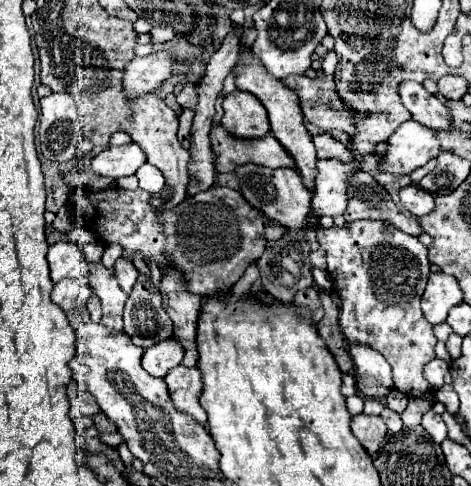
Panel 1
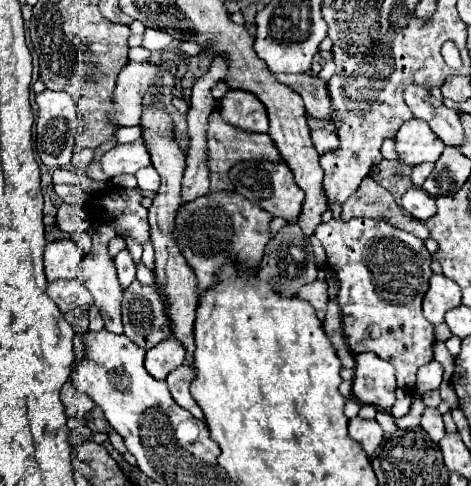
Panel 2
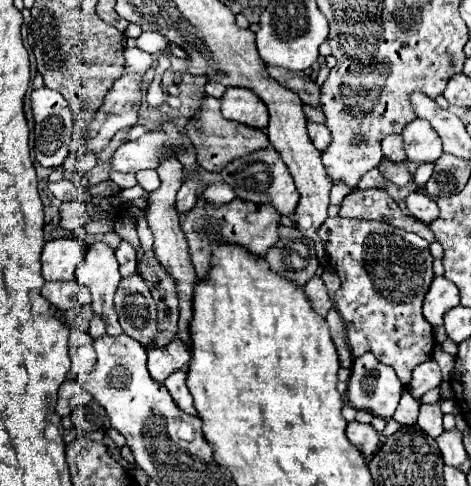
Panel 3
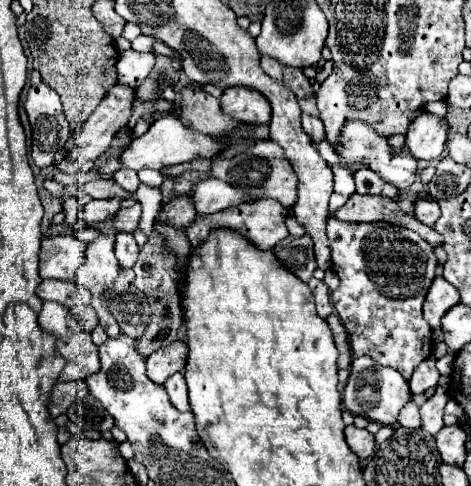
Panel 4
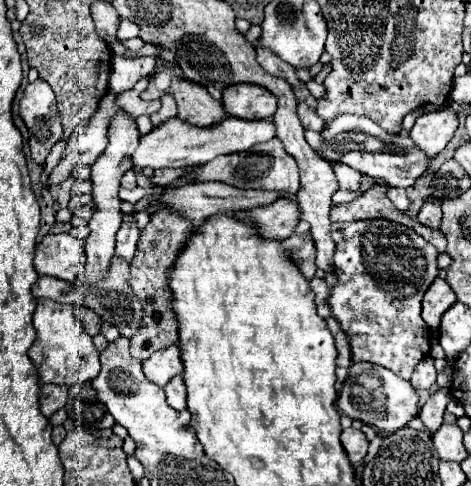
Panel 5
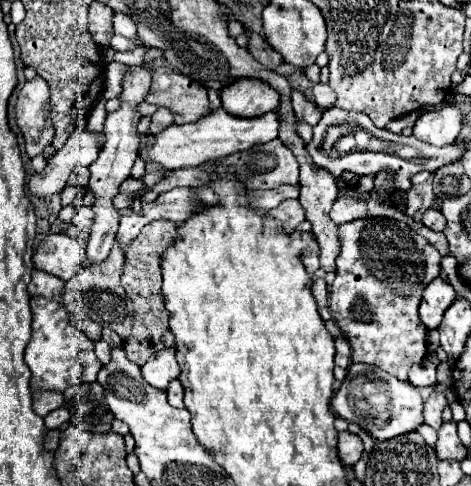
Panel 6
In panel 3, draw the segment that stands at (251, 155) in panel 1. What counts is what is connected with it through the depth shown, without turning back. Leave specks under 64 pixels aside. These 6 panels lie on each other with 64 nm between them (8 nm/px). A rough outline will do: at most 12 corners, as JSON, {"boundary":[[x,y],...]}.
{"boundary":[[206,96],[186,126],[204,170],[270,140],[262,130],[224,120],[220,100]]}

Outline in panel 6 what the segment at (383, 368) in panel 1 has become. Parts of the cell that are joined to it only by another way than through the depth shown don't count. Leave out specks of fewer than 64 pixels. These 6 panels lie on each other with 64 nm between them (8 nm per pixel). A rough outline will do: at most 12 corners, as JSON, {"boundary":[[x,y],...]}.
{"boundary":[[352,364],[332,398],[336,416],[378,440],[424,422],[420,392]]}

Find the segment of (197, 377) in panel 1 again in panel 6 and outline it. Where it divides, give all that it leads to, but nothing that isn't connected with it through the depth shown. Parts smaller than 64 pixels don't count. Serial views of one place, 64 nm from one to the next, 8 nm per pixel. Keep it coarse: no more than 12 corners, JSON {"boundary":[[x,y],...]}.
{"boundary":[[172,380],[166,394],[170,406],[184,408],[184,388]]}

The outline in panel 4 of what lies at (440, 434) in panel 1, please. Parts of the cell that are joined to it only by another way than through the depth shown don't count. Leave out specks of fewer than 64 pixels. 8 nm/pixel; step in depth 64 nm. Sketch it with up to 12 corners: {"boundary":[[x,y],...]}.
{"boundary":[[448,390],[436,394],[420,408],[422,428],[436,436],[442,430]]}

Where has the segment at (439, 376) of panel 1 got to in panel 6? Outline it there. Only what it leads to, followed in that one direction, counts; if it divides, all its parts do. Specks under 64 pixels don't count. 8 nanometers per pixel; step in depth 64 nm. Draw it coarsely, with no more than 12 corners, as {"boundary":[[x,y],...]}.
{"boundary":[[424,358],[412,366],[408,382],[412,386],[434,386],[436,366]]}

